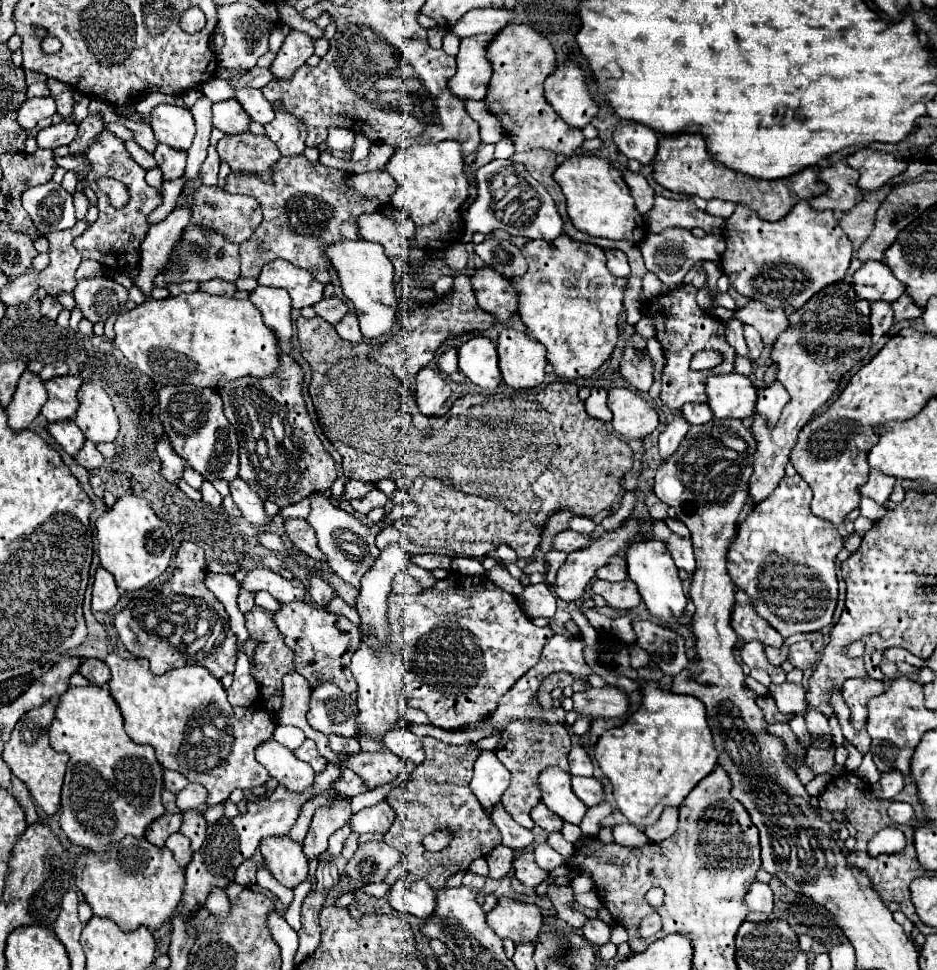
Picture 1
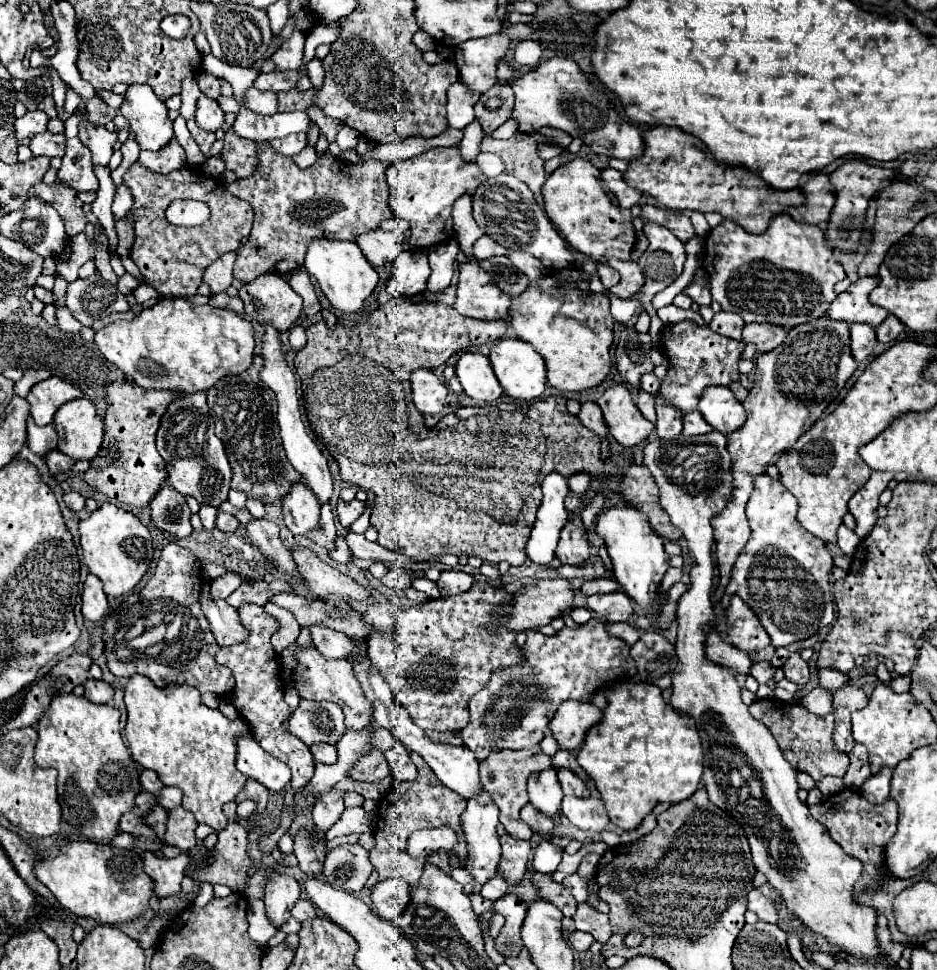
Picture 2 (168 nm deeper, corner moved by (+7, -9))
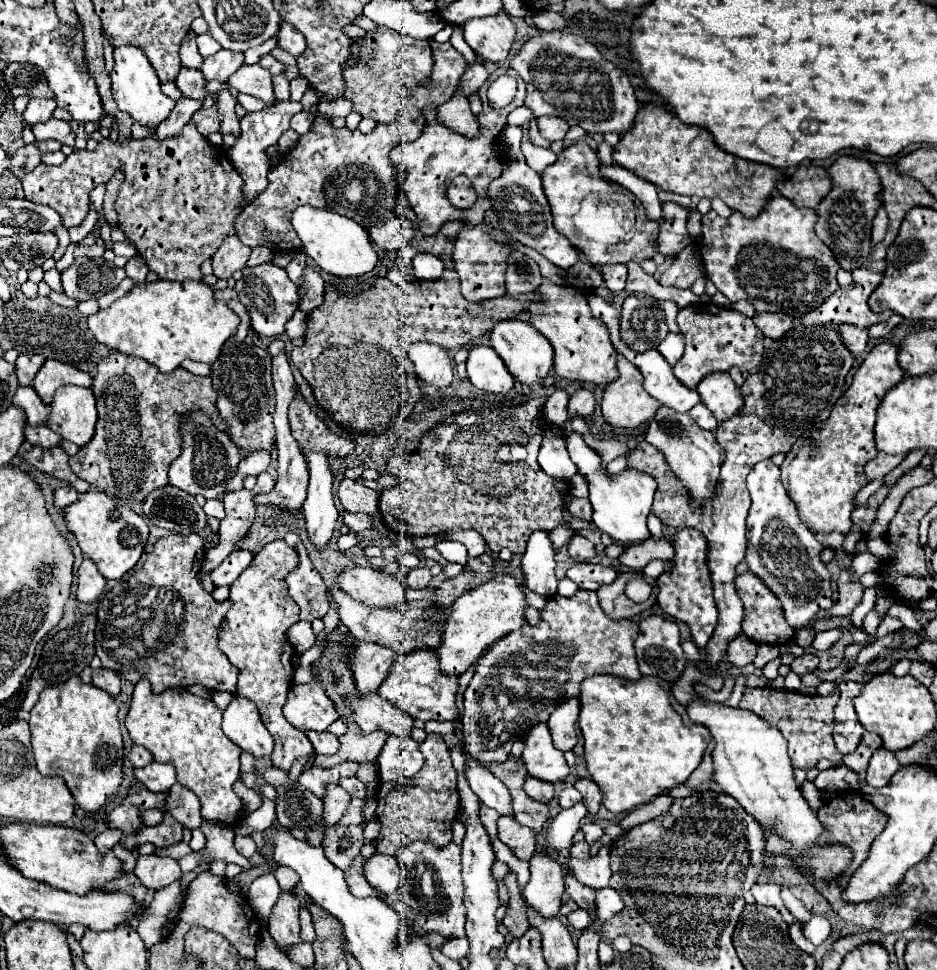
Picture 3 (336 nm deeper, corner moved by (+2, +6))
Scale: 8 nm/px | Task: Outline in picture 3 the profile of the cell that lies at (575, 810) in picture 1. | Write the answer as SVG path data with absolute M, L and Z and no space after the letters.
M537 724L525 738L523 760L531 776L549 782L561 784L569 776L569 766L565 762L563 752L553 746L551 732L547 724Z

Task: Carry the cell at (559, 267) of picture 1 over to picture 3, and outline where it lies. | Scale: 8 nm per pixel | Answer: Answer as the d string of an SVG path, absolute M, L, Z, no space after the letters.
M543 278L541 286L535 290L543 296L543 304L535 302L529 308L531 324L537 328L555 350L555 372L561 378L573 382L593 382L609 384L617 378L617 352L611 344L607 326L591 316L587 292L575 286L557 286L549 278Z

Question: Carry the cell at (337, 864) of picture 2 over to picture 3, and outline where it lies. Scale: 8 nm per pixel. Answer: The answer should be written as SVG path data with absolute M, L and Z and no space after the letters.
M329 826L325 834L325 856L341 870L347 870L361 852L363 846L363 828L361 826Z

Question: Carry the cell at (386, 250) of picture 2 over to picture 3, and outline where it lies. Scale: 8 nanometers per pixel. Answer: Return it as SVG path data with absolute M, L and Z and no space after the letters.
M395 216L383 224L369 228L371 242L379 248L393 250L393 252L405 248L413 240L413 236L415 236L415 232L413 232L411 222L401 216Z

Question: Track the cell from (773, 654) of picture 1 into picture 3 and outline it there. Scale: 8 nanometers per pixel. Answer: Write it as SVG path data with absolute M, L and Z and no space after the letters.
M761 644L759 648L757 648L757 658L753 660L753 664L757 666L757 668L763 668L767 662L771 662L771 660L775 660L775 658L779 658L779 648L777 646L767 646L767 644Z

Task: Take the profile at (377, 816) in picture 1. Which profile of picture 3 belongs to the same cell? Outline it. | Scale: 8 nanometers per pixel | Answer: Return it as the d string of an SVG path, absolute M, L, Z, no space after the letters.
M327 786L327 794L323 798L325 810L323 810L323 820L327 826L333 826L341 820L341 816L347 812L347 806L351 802L351 796L347 796L345 788L341 786Z

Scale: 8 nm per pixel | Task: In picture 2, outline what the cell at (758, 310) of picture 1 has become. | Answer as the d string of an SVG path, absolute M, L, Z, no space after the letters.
M748 323L744 325L744 343L754 343L758 353L768 353L776 349L786 339L786 331L770 323Z

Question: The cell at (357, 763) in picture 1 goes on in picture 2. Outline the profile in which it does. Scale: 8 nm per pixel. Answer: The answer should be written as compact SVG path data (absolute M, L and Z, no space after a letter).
M377 748L370 749L358 759L358 763L348 773L354 781L378 781L390 775L384 753Z

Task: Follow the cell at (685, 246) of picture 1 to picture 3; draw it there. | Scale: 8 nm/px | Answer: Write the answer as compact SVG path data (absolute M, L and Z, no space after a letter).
M601 164L601 174L603 174L605 178L615 180L617 184L625 186L627 190L631 190L631 192L641 200L641 204L643 204L649 220L657 222L659 226L665 222L663 216L661 216L663 210L661 210L661 202L659 202L659 198L657 198L655 184L651 184L651 182L635 176L633 172L625 170L625 168L617 166L617 164L611 164L611 166L603 166L603 164Z

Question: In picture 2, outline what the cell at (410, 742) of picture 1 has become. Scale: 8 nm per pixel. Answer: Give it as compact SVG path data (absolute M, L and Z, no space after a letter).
M396 745L388 749L384 755L388 759L390 775L394 777L396 783L408 783L416 779L416 767L410 761L410 751L404 745Z

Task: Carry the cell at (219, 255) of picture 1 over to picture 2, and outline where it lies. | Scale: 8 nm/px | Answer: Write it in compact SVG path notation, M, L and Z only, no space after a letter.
M226 253L226 259L218 259L204 273L204 283L212 287L212 293L222 293L232 285L232 269L234 269L236 253Z

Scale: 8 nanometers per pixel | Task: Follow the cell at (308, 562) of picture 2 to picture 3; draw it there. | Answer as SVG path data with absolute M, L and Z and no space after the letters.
M351 566L337 574L337 584L355 600L361 600L369 606L395 608L405 604L403 586L397 586L397 580L381 570Z

